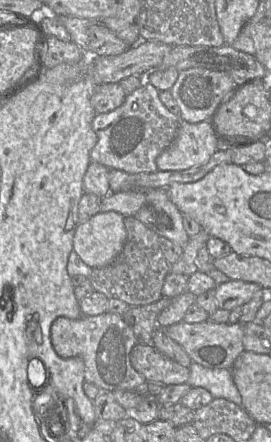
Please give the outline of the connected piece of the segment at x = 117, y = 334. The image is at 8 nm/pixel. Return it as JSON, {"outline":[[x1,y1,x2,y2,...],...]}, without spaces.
{"outline":[[105,312,96,316,82,316,79,319,58,317,51,325,50,337,58,356,64,359,83,359,86,382,93,383,105,391,125,390,139,393,142,400,134,410,133,416,143,425,158,419,161,406,155,396,149,394,148,381,131,364,130,352,137,340,121,315]]}

